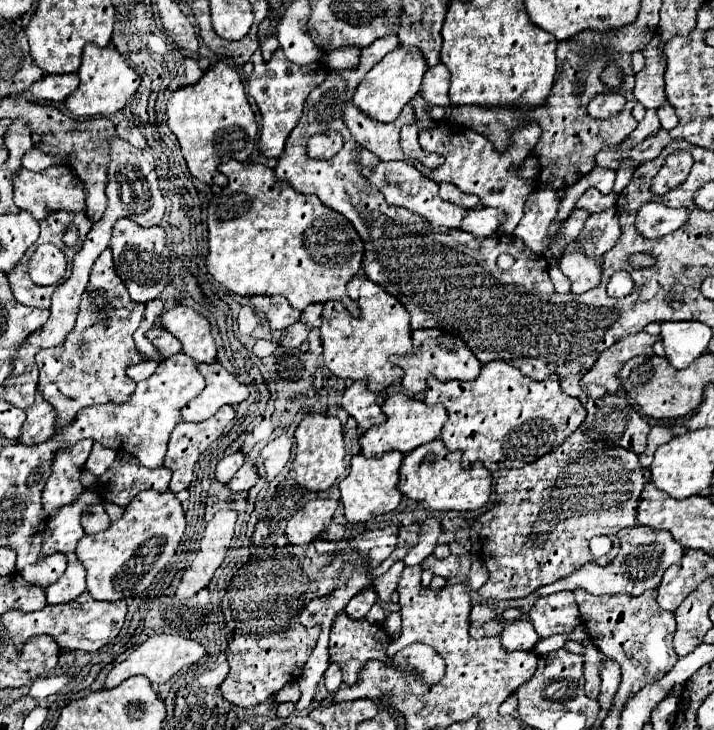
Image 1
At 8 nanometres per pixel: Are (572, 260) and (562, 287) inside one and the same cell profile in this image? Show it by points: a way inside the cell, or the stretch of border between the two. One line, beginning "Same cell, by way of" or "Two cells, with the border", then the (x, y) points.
Two cells, with the border (557, 263), (559, 269), (568, 277), (568, 280), (571, 282), (572, 292)

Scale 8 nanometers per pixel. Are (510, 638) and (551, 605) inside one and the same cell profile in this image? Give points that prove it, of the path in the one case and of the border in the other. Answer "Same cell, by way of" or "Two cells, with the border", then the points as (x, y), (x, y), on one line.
Two cells, with the border (526, 616), (528, 620), (533, 624), (533, 627), (535, 628), (535, 631), (539, 634), (540, 638)

